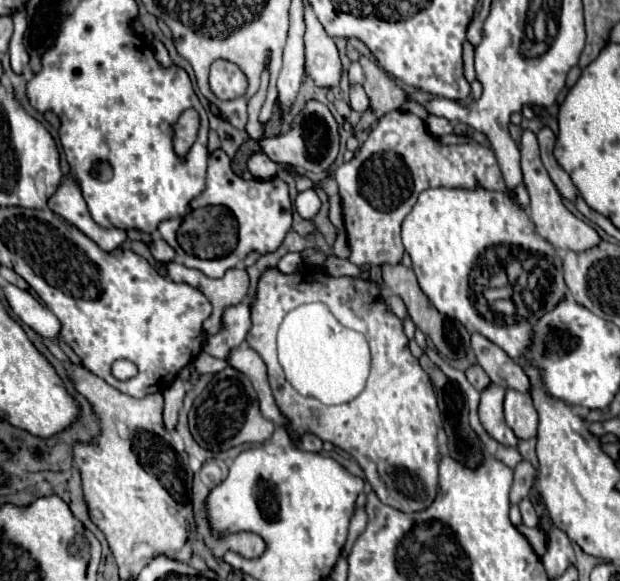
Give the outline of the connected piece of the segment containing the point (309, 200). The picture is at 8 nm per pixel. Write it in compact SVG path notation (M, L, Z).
M307 189L297 195L295 207L303 219L313 219L321 207L321 199L317 197L317 193L313 189Z

